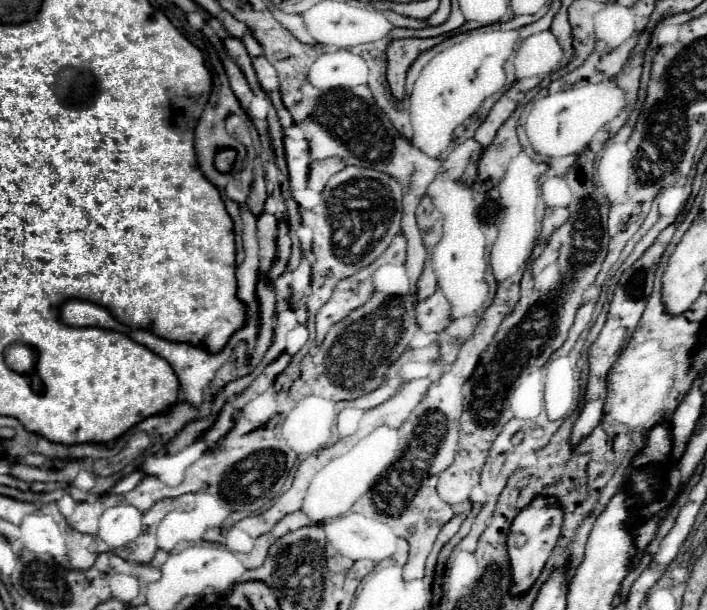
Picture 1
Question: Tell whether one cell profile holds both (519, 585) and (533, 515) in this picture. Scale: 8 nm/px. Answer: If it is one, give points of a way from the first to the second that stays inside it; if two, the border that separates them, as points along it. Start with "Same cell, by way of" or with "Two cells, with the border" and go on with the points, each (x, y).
Same cell, by way of (526, 570)

